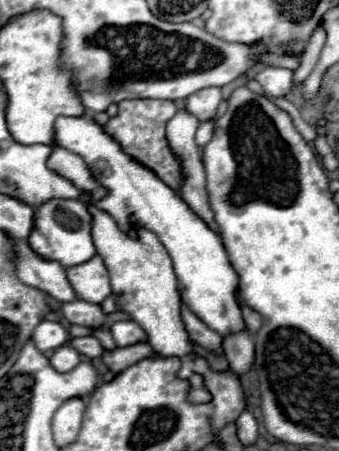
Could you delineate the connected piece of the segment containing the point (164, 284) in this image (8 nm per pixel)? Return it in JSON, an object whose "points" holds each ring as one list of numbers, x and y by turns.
{"points":[[88,206,92,212,92,240,96,244,96,252,102,256,112,284,112,294,116,296,116,304,122,312,130,316,136,324,142,326,142,330,148,336,148,344,156,350,156,354,164,358,178,356,182,362,180,378,190,384,188,388,188,402,192,404,206,404,212,400,212,394,208,392,202,374,196,374,192,370,194,366,194,346,186,332,186,326,180,316,180,292,178,292,178,280,172,268,172,258,168,256,164,244,158,240,156,234,140,228,138,240,132,240,128,234,120,232,118,224,108,216,108,212,100,212,98,208]]}

